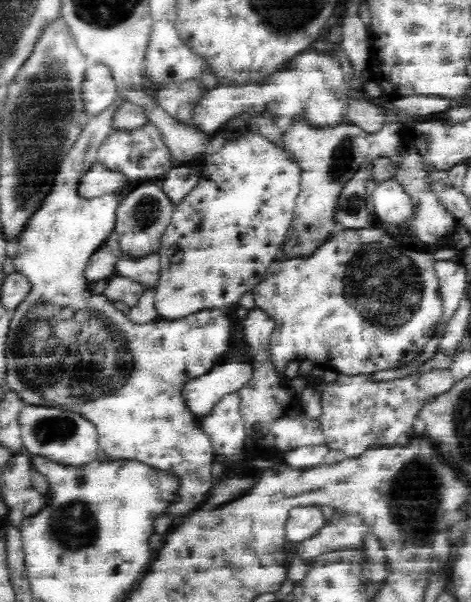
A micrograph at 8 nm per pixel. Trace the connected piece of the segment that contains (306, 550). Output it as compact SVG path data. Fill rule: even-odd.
M332 515L326 524L311 538L295 545L297 555L305 561L319 557L321 553L335 549L361 547L363 531L367 531L363 521L353 515Z

